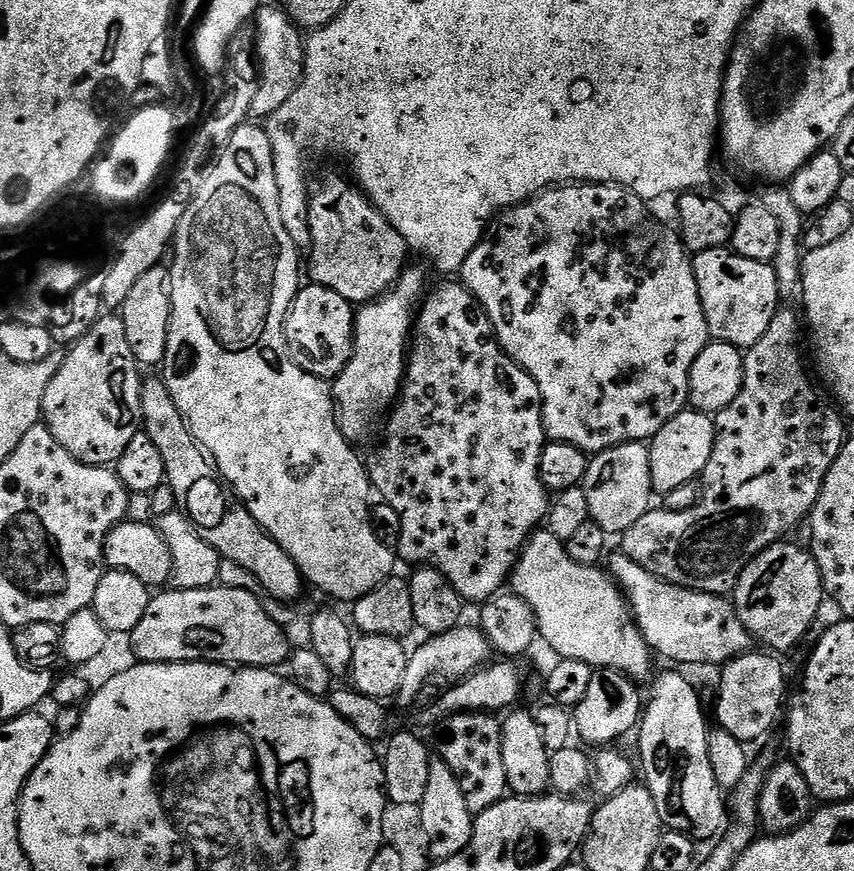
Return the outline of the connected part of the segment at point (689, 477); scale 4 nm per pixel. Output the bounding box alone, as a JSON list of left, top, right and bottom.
[648,410,716,494]

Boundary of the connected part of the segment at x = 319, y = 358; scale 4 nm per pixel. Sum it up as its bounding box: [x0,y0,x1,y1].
[284,282,356,380]

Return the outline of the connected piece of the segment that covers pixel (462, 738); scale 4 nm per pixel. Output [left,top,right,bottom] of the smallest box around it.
[439,711,510,814]

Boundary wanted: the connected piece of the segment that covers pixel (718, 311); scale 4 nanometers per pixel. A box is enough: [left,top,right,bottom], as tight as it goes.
[692,247,782,350]

